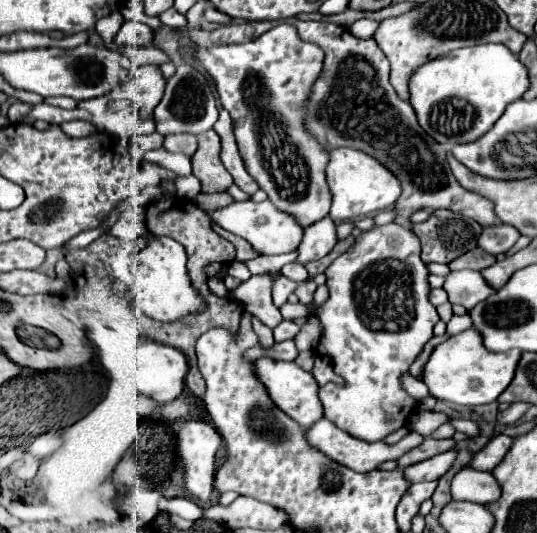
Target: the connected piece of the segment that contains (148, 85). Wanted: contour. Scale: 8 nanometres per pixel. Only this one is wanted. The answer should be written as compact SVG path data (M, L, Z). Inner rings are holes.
M138 66L134 76L126 84L112 90L112 94L104 94L104 98L90 98L88 102L78 102L74 110L62 110L50 104L38 104L38 106L32 106L32 110L24 116L22 122L34 124L36 120L46 120L48 124L62 124L68 120L86 120L94 124L100 132L108 132L112 136L134 138L138 134L152 134L154 132L152 110L162 98L164 84L166 84L166 78L160 74L156 66Z

